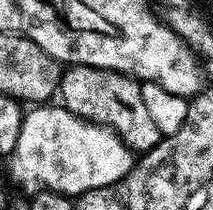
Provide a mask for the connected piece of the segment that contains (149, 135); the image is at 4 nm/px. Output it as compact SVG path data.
M69 65L60 76L58 98L64 108L80 119L112 130L133 152L143 152L160 143L162 135L142 100L140 82L127 74L100 67Z

